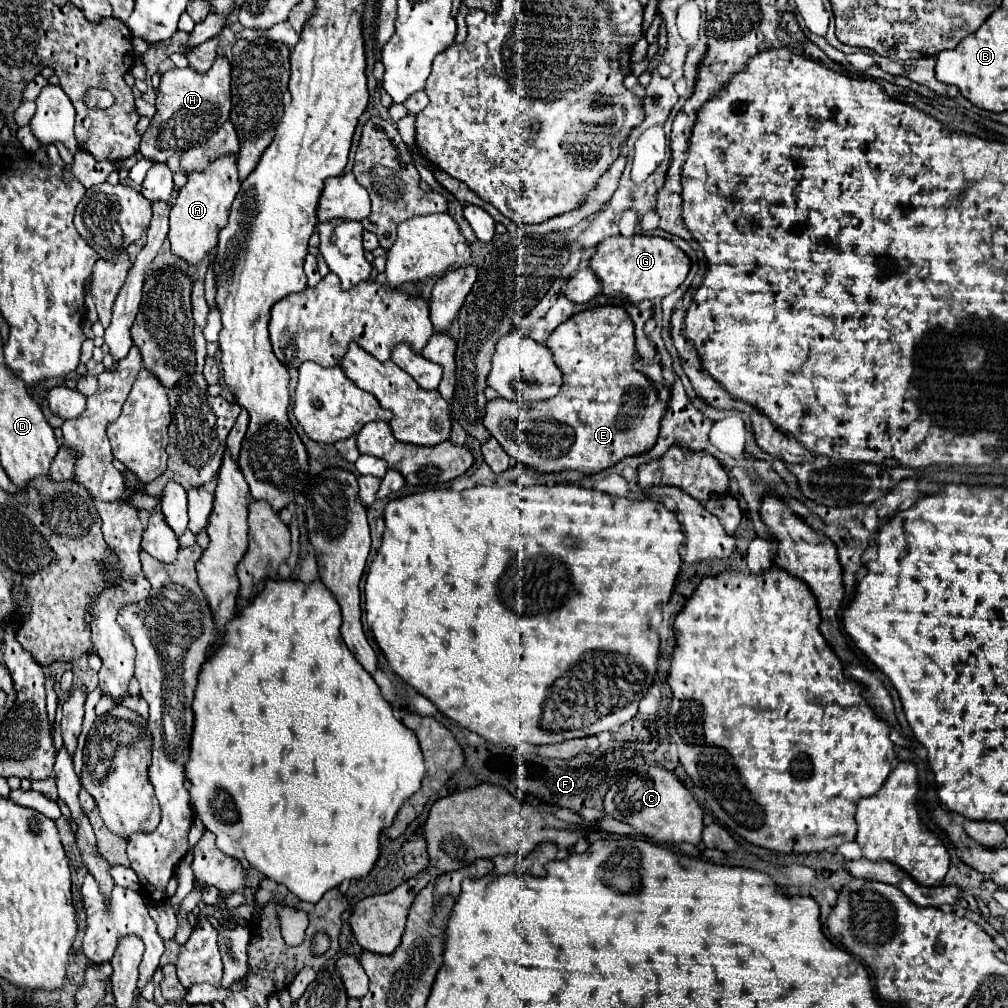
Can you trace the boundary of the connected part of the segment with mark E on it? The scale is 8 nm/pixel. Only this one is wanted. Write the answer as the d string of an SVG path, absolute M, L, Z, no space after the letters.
M596 306L578 312L564 324L560 324L546 340L554 354L554 362L564 376L560 392L546 402L532 402L518 410L518 402L504 398L490 400L486 404L484 426L498 440L498 444L522 466L530 466L538 472L562 472L580 470L584 474L598 474L628 456L648 452L658 438L658 428L666 404L658 398L658 392L644 374L634 370L634 324L620 306Z

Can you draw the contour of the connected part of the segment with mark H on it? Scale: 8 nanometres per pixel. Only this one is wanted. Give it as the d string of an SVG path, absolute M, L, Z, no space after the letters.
M216 56L212 68L206 70L206 72L196 72L190 66L182 68L182 70L174 68L174 70L166 72L162 76L160 90L156 94L156 108L158 108L158 112L152 118L146 132L142 134L142 142L140 142L140 154L144 158L154 160L154 162L166 162L172 154L186 152L188 148L194 148L194 146L206 142L228 120L228 114L230 114L230 108L232 108L232 104L230 104L230 62L228 62L228 58L226 56Z

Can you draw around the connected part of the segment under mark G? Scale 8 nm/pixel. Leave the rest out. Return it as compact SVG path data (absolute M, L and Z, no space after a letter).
M612 236L602 240L596 246L596 254L590 258L590 268L596 272L596 278L602 284L602 292L606 296L624 296L628 302L642 302L642 300L656 300L664 298L670 292L674 292L686 278L690 270L690 258L676 248L670 240L654 238L654 236Z

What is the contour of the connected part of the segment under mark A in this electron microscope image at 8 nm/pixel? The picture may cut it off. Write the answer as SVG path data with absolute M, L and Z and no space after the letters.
M220 156L210 162L202 172L190 172L188 182L180 188L178 198L170 210L170 232L168 240L172 244L172 252L190 264L198 264L206 254L216 248L216 236L220 228L228 222L228 212L236 192L240 188L236 156Z

